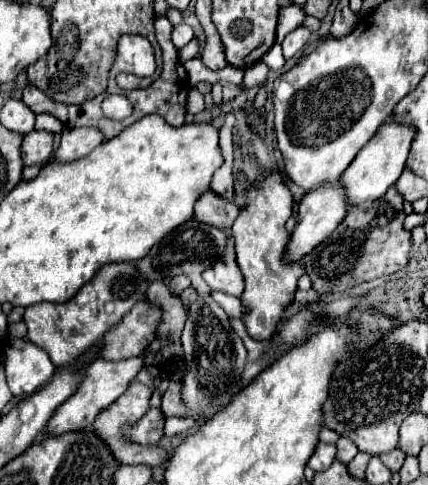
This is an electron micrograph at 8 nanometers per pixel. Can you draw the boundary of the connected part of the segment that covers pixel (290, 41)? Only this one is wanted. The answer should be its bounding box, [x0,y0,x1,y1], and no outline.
[282,26,312,60]

